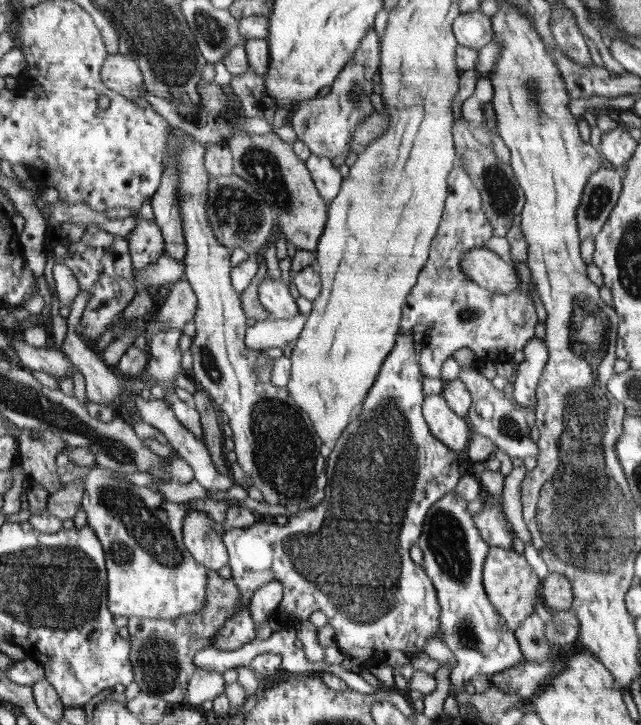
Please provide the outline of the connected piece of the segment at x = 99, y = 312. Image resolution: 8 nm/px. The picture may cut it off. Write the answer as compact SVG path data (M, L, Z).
M51 221L47 222L45 246L53 250L55 264L66 264L72 270L78 279L79 290L91 294L78 332L84 341L93 345L138 293L129 242L124 237L102 229L92 230L88 225Z

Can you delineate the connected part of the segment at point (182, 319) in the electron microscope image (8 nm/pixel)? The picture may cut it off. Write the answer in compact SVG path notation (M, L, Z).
M180 278L170 286L166 300L158 312L158 329L178 329L181 334L188 320L193 319L197 309L197 298L191 284Z

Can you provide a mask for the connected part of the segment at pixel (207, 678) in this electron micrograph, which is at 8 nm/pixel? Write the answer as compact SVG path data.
M197 668L188 681L184 706L200 709L205 700L213 702L224 693L225 684L222 673Z

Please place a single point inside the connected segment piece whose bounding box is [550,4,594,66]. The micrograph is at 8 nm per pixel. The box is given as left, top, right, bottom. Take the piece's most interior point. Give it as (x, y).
(567, 36)

